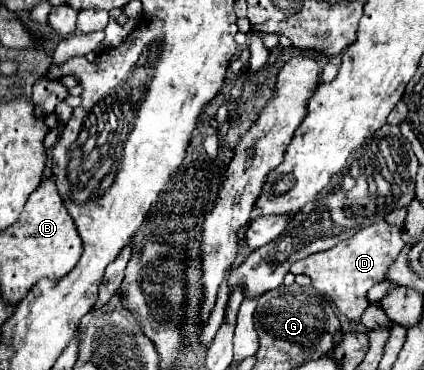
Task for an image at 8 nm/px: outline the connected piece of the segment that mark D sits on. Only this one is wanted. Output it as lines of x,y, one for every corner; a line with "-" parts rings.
378,221
366,229
360,229
356,235
348,237
328,251
300,259
292,265
292,273
308,275
312,279
312,285
324,297
328,297
328,301
332,301
342,315
346,315
348,319
360,319
360,315
368,307
368,289
386,279
390,265
398,259
404,245
406,243
402,241
402,227
392,227
386,221

